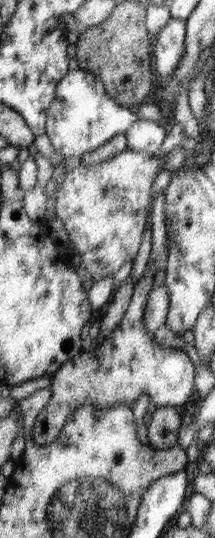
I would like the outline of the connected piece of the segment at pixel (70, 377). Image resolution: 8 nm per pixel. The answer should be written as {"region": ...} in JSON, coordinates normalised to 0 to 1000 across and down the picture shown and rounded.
{"region":[[[698,504],[628,528],[605,565],[549,606],[526,613],[460,647],[447,660],[400,652],[330,671],[302,673],[242,699],[228,719],[242,738],[167,781],[158,812],[186,827],[228,827],[265,818],[293,801],[302,783],[386,751],[442,751],[470,760],[498,755],[600,753],[628,749],[656,730],[702,738],[726,758],[805,755],[847,760],[898,738],[907,682],[879,671],[860,652],[833,647],[767,647],[712,636],[716,621],[688,619],[674,574],[688,545],[707,541],[726,504]]]}

